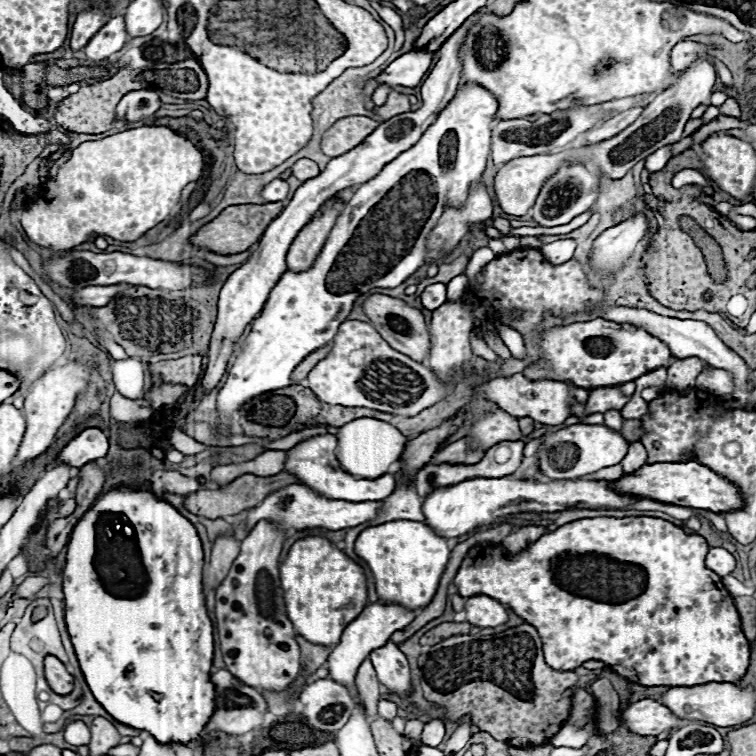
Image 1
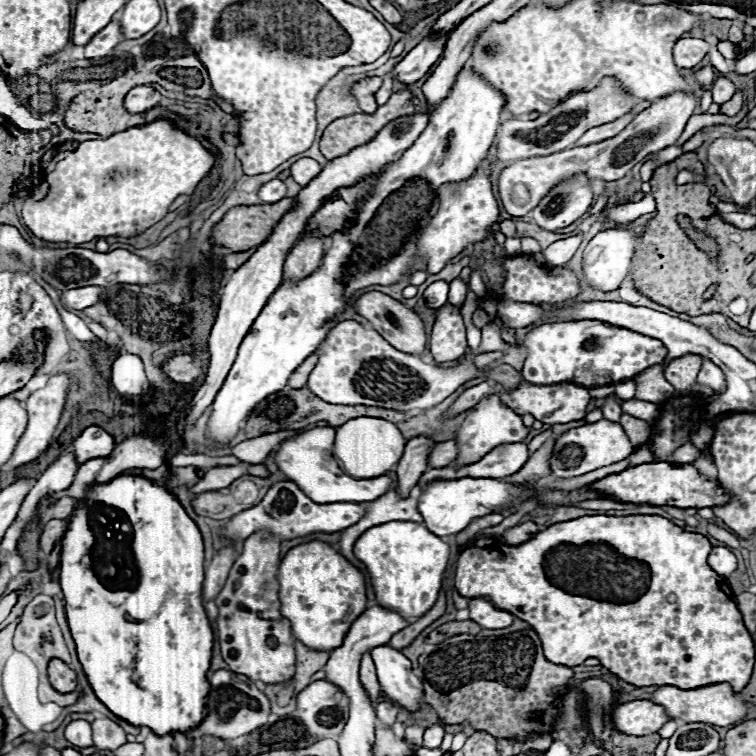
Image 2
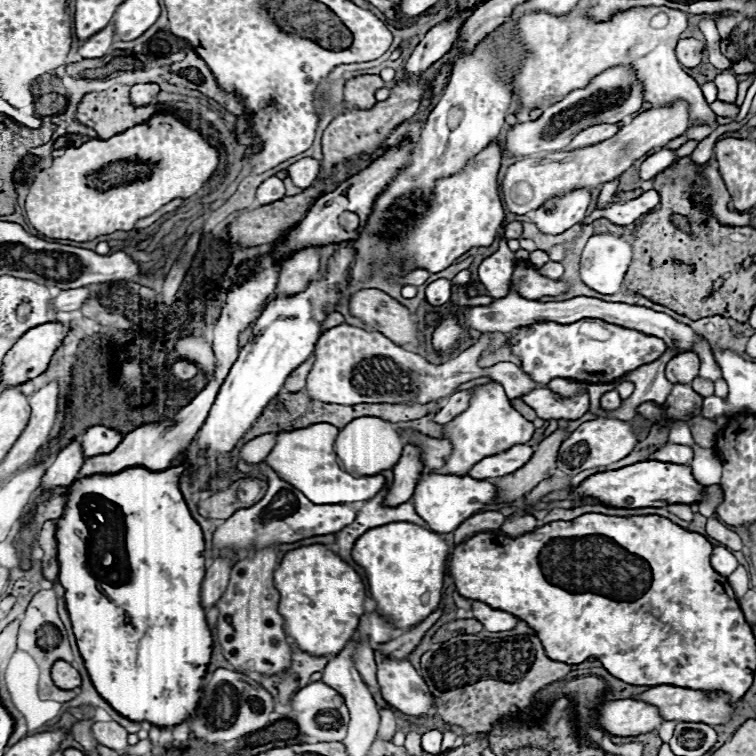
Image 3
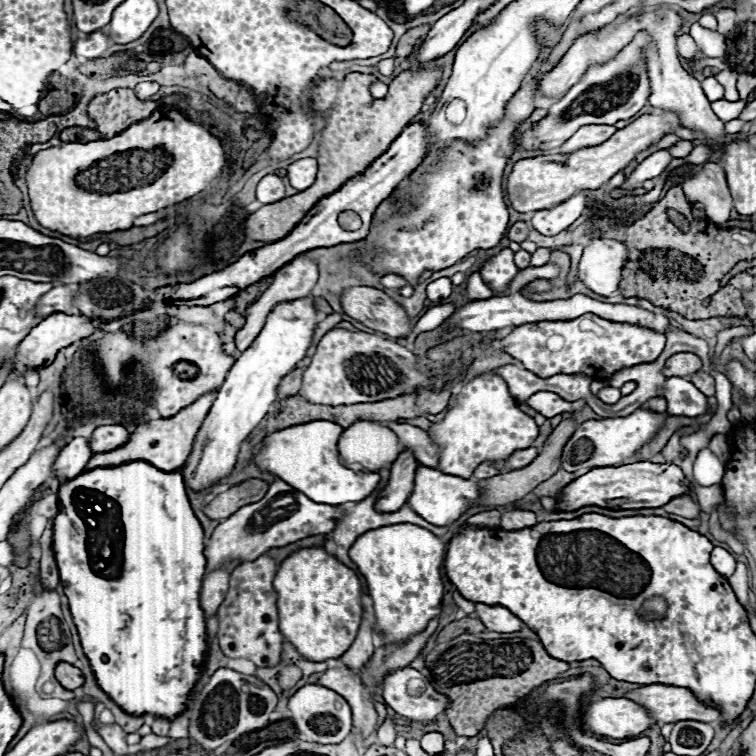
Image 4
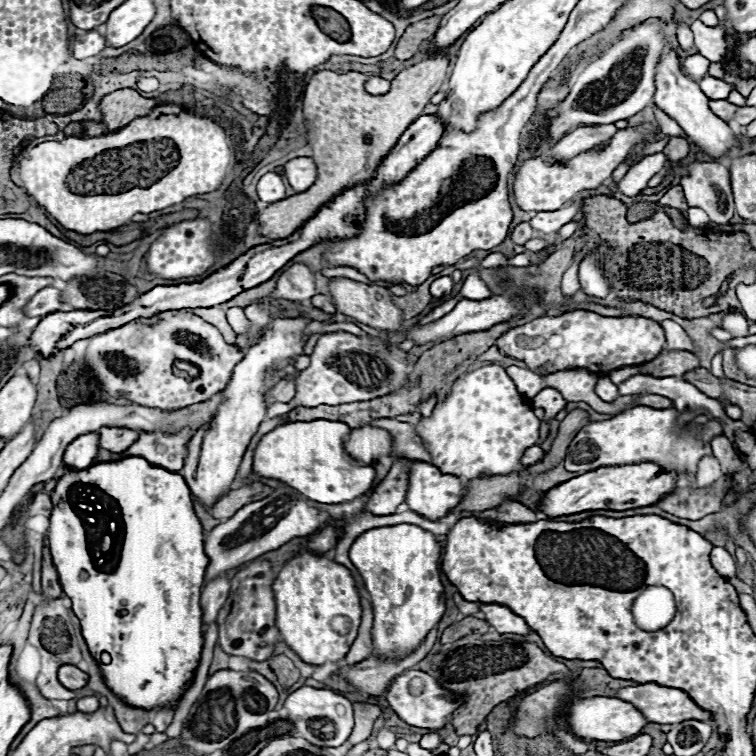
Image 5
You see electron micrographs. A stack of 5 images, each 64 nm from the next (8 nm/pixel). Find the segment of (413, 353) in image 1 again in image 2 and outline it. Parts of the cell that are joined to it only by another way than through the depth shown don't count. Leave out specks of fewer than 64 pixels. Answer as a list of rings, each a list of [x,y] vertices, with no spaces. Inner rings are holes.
[[[366,292],[364,296],[360,296],[354,304],[354,308],[358,310],[358,314],[362,314],[372,326],[376,332],[380,332],[384,336],[384,340],[388,340],[396,350],[400,352],[406,352],[406,354],[414,354],[414,356],[420,356],[424,350],[426,350],[426,332],[424,332],[424,322],[420,320],[420,316],[406,308],[402,302],[382,294],[382,292]]]

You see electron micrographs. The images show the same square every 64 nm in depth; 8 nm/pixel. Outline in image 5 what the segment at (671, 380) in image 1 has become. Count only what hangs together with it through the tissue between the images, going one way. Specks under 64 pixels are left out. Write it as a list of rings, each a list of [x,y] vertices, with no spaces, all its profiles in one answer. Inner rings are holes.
[[[662,350],[654,360],[644,364],[642,368],[646,372],[654,374],[656,378],[682,376],[684,372],[692,372],[692,370],[700,368],[700,360],[692,352],[686,352],[686,350],[676,350],[676,352]]]

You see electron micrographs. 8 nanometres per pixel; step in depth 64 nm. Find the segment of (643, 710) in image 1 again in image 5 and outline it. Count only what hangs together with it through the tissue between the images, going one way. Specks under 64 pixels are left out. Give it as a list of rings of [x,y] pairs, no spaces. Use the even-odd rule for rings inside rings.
[[[596,696],[596,698],[576,698],[568,706],[568,728],[586,740],[604,740],[604,742],[620,742],[632,736],[638,736],[642,728],[648,724],[644,714],[634,706],[620,698]]]

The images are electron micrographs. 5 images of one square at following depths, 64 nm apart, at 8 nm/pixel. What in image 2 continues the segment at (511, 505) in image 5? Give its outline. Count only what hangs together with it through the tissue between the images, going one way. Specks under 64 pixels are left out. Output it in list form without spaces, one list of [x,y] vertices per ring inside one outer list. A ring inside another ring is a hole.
[[[526,522],[526,524],[520,524],[520,526],[514,526],[514,528],[506,530],[504,540],[506,540],[506,544],[516,546],[516,544],[528,542],[536,532],[538,532],[538,526],[534,522]]]

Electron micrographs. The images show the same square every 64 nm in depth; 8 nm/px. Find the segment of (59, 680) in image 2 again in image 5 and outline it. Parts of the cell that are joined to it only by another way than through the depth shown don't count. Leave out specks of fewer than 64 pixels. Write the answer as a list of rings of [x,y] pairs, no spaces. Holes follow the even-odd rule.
[[[64,664],[64,666],[58,668],[58,680],[60,680],[60,684],[64,684],[64,688],[78,690],[78,688],[86,686],[88,674],[82,672],[80,668],[72,666],[72,664]]]

